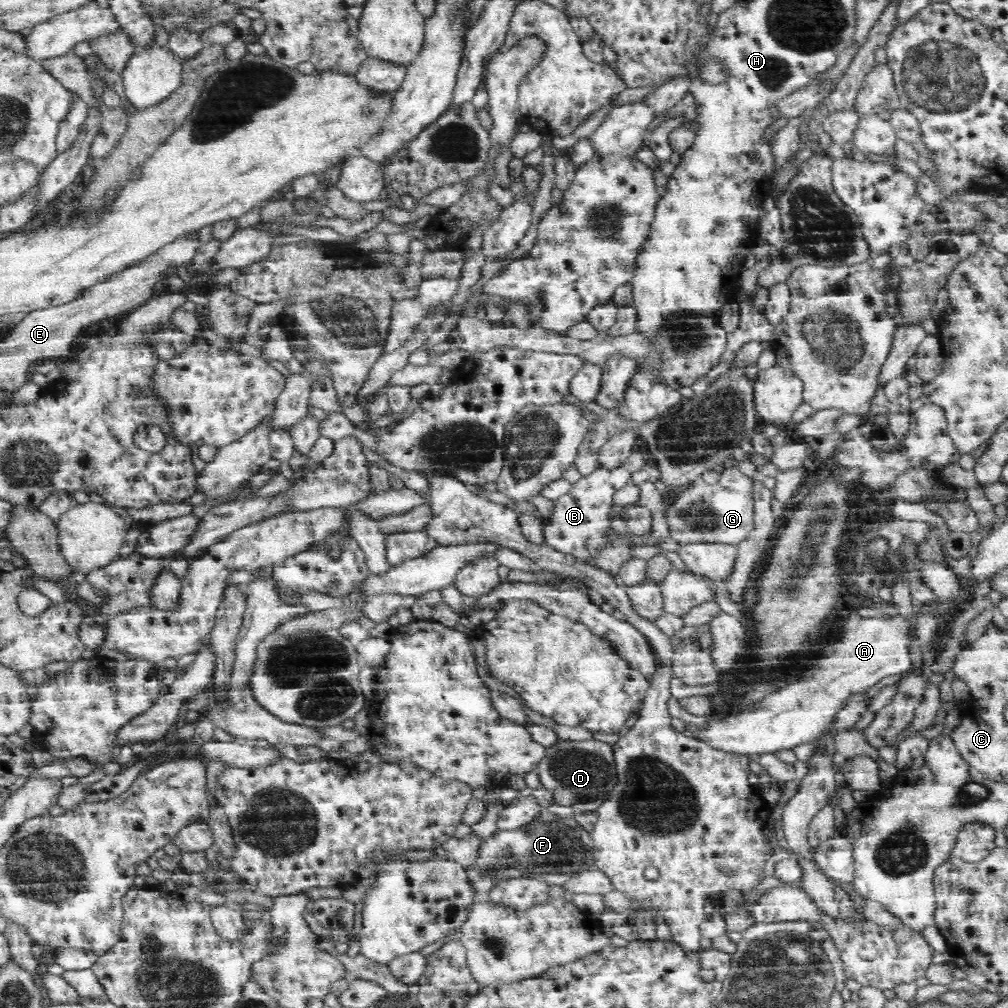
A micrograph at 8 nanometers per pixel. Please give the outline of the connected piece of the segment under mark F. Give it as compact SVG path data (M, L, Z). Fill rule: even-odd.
M542 808L539 815L528 824L514 830L497 830L490 838L485 838L478 847L476 860L473 860L472 864L465 867L465 871L473 890L473 899L477 903L488 901L490 890L502 880L530 876L548 884L552 874L554 876L562 876L562 873L577 874L580 871L589 869L593 861L591 833L584 830L574 816L561 818L548 811L547 808Z

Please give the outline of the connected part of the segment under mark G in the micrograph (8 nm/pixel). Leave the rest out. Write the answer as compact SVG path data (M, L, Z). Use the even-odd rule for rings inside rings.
M730 467L725 469L715 483L706 483L702 480L698 480L690 483L690 486L682 487L673 494L673 498L669 499L665 506L665 516L668 526L670 527L670 538L676 541L680 545L691 545L698 543L720 543L723 545L737 545L740 542L746 541L748 534L754 530L754 500L752 495L752 479L746 474L742 473L736 467ZM704 496L710 496L710 500L704 500L704 502L710 502L714 508L712 508L712 514L698 514L698 500L704 498Z

